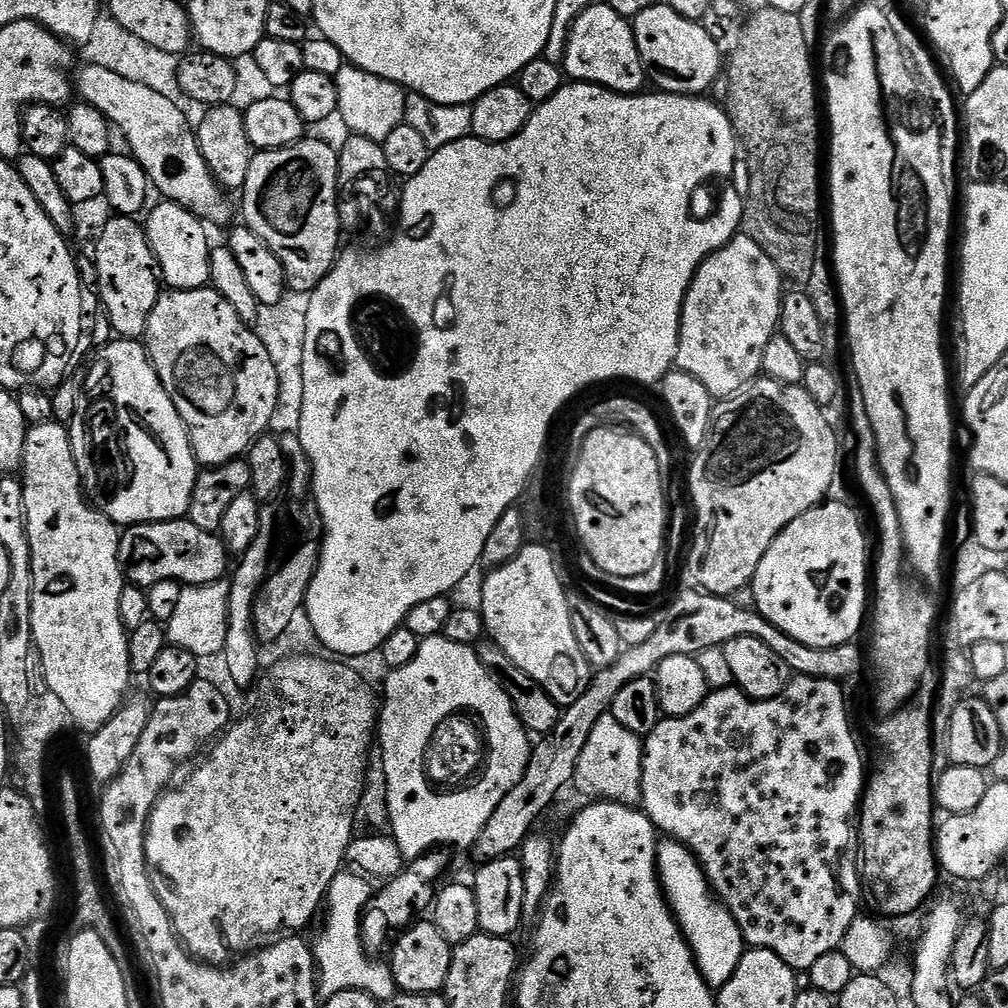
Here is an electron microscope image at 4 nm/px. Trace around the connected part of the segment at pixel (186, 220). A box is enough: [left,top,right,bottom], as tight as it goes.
[146,202,213,292]

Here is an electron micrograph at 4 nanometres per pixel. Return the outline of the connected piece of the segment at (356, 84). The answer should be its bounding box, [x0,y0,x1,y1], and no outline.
[334,63,408,142]

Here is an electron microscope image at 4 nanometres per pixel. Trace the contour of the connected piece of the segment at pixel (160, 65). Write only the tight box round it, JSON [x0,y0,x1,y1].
[82,16,209,129]

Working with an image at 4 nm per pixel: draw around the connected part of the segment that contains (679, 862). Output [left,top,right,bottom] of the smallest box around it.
[656,838,746,990]

